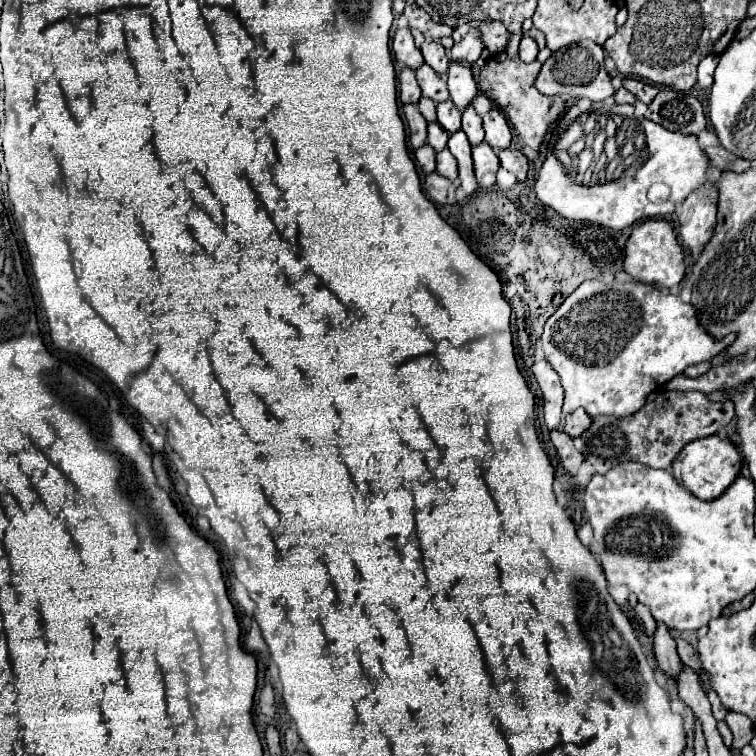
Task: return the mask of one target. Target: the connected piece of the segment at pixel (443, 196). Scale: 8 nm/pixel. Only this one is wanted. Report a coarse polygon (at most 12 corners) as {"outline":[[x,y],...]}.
{"outline":[[437,172],[425,178],[435,204],[457,204],[455,186]]}

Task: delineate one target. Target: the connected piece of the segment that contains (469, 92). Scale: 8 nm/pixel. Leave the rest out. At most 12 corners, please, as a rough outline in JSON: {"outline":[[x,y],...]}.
{"outline":[[449,64],[451,100],[463,112],[479,88],[463,64]]}

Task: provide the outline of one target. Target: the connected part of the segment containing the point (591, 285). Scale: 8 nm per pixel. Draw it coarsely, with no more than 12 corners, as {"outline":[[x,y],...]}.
{"outline":[[585,280],[545,322],[565,414],[623,418],[713,340],[679,296]]}

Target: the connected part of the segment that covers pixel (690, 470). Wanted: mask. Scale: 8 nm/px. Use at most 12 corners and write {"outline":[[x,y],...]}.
{"outline":[[693,440],[671,474],[697,498],[715,500],[739,476],[731,440]]}

